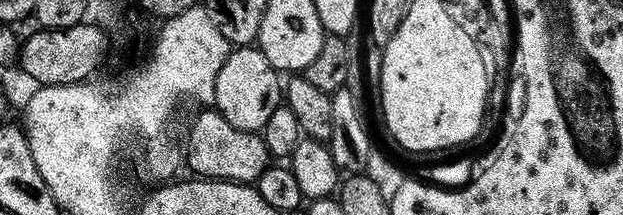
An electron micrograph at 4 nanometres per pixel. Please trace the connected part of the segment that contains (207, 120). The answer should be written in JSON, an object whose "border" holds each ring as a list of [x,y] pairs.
{"border":[[[208,107],[192,121],[188,129],[186,165],[193,169],[195,176],[210,181],[239,181],[254,183],[270,164],[270,154],[263,136],[259,132],[236,129],[215,108]]]}

